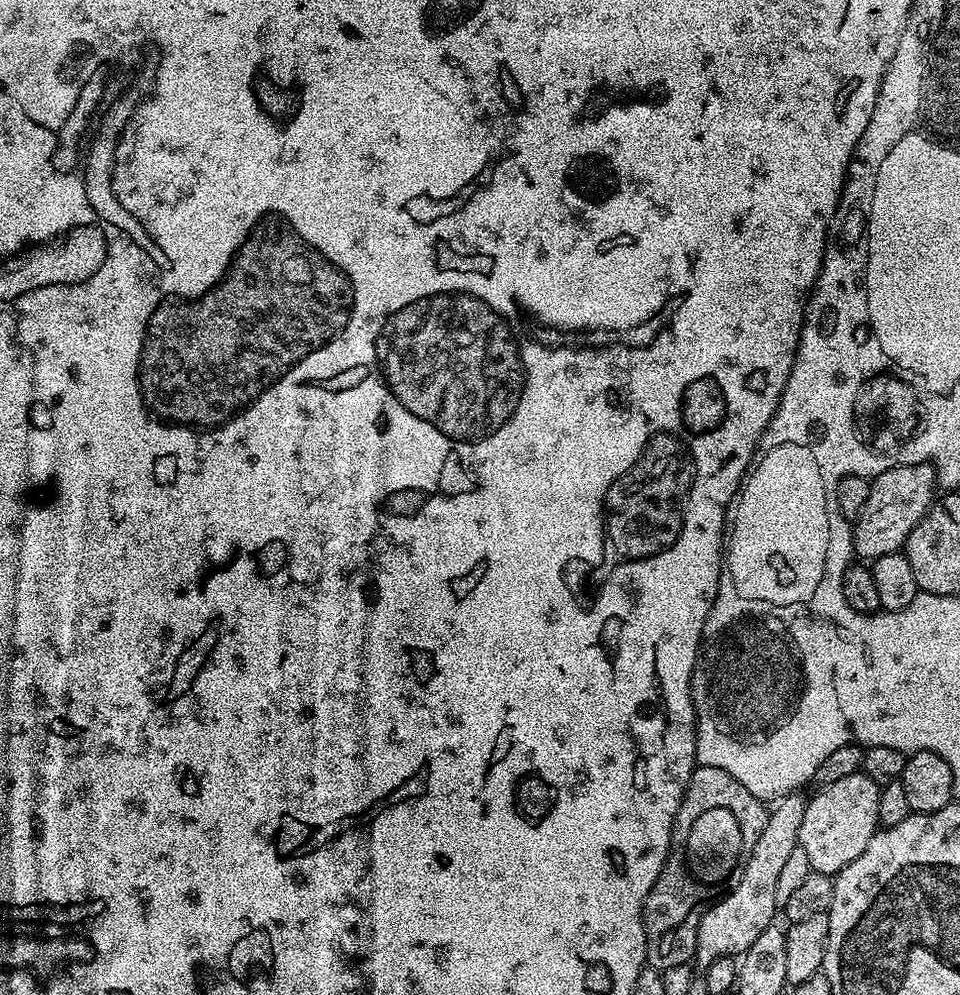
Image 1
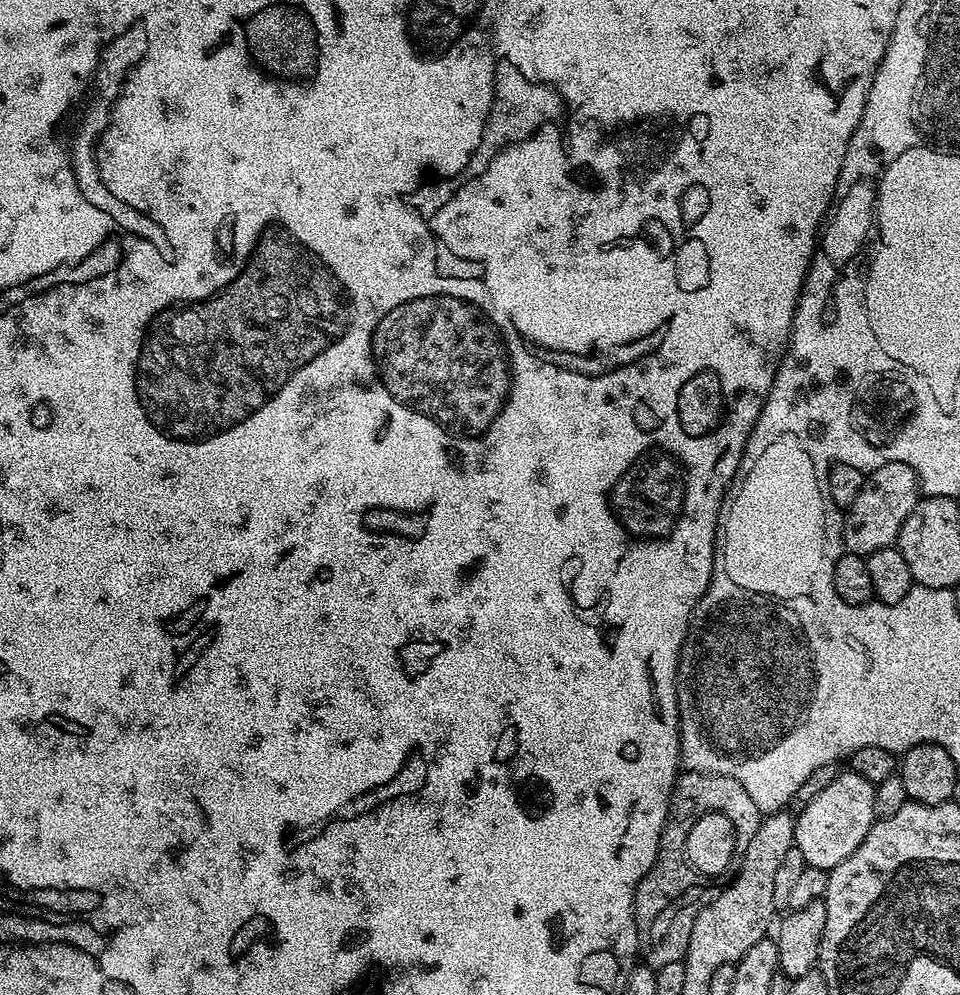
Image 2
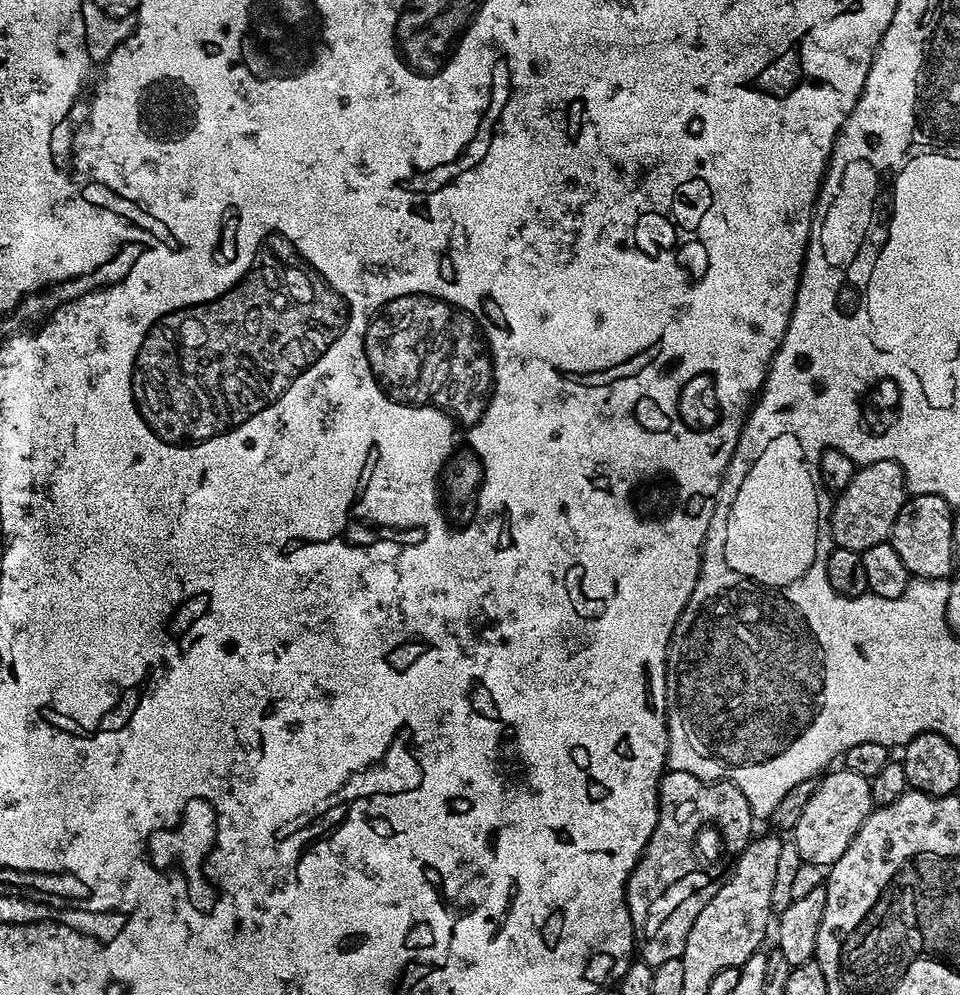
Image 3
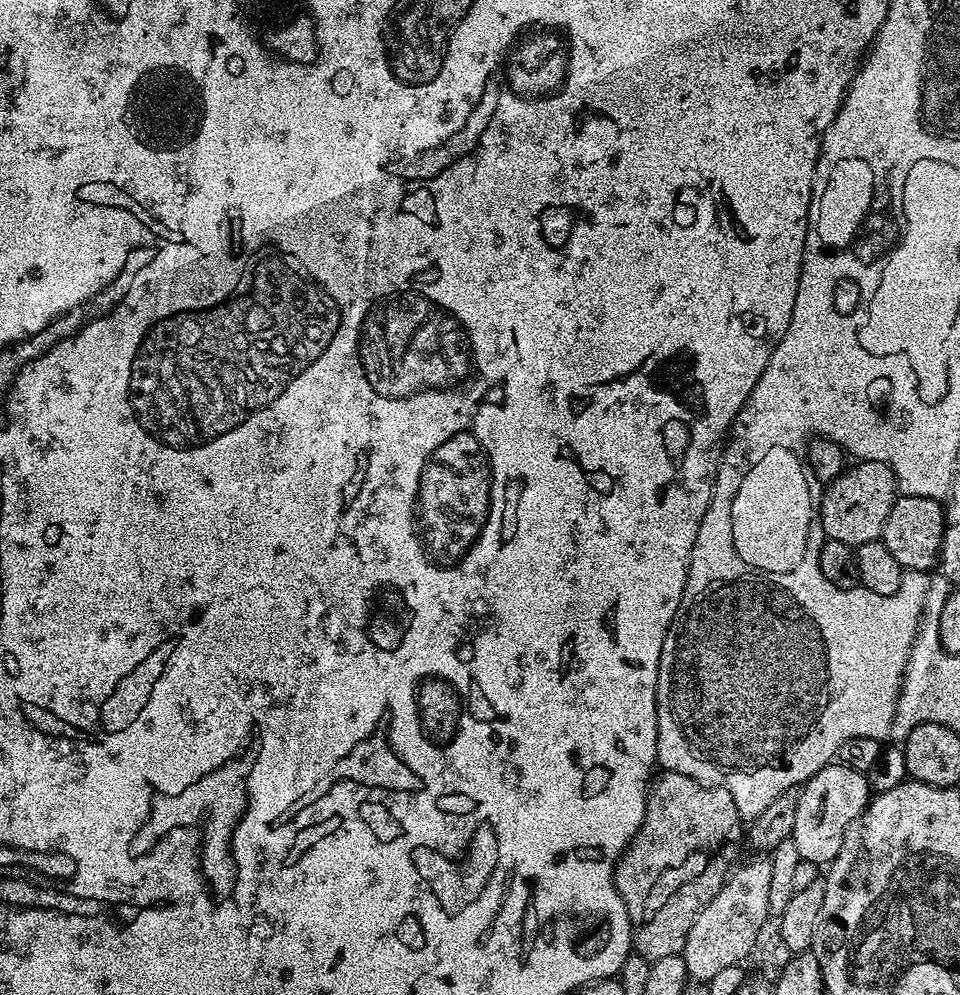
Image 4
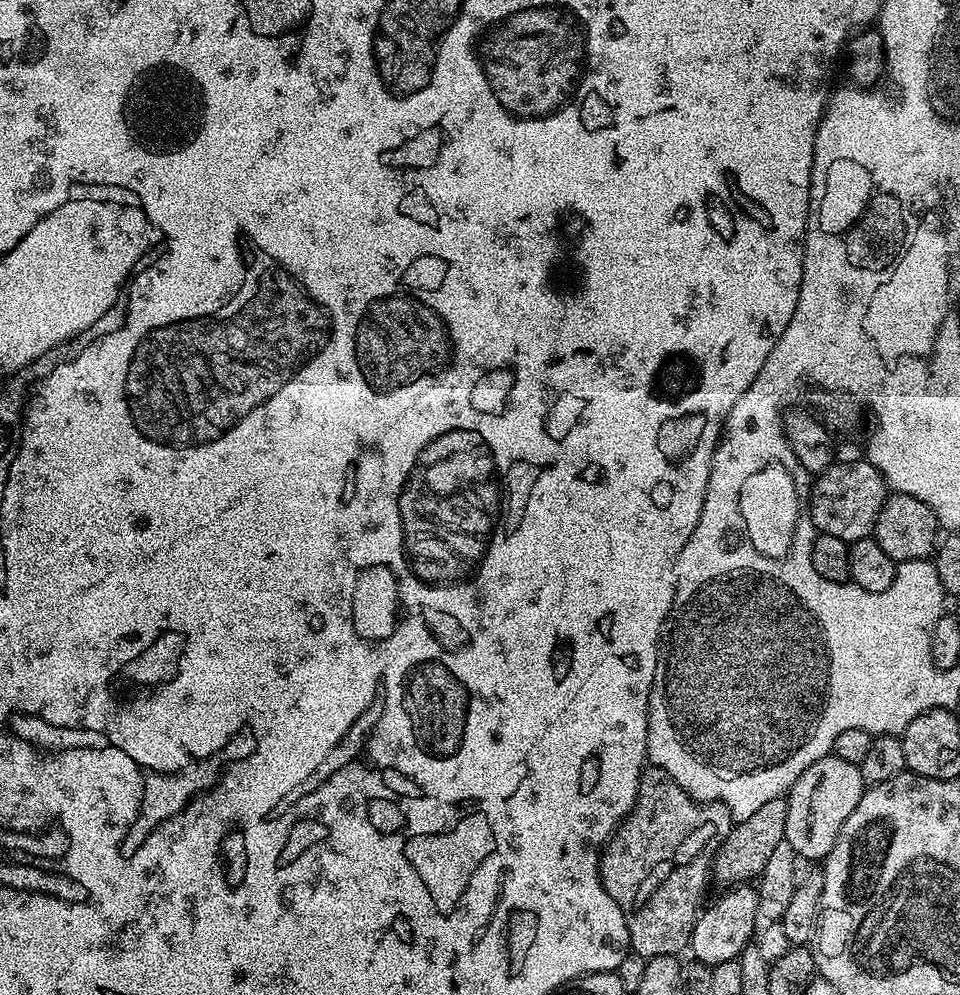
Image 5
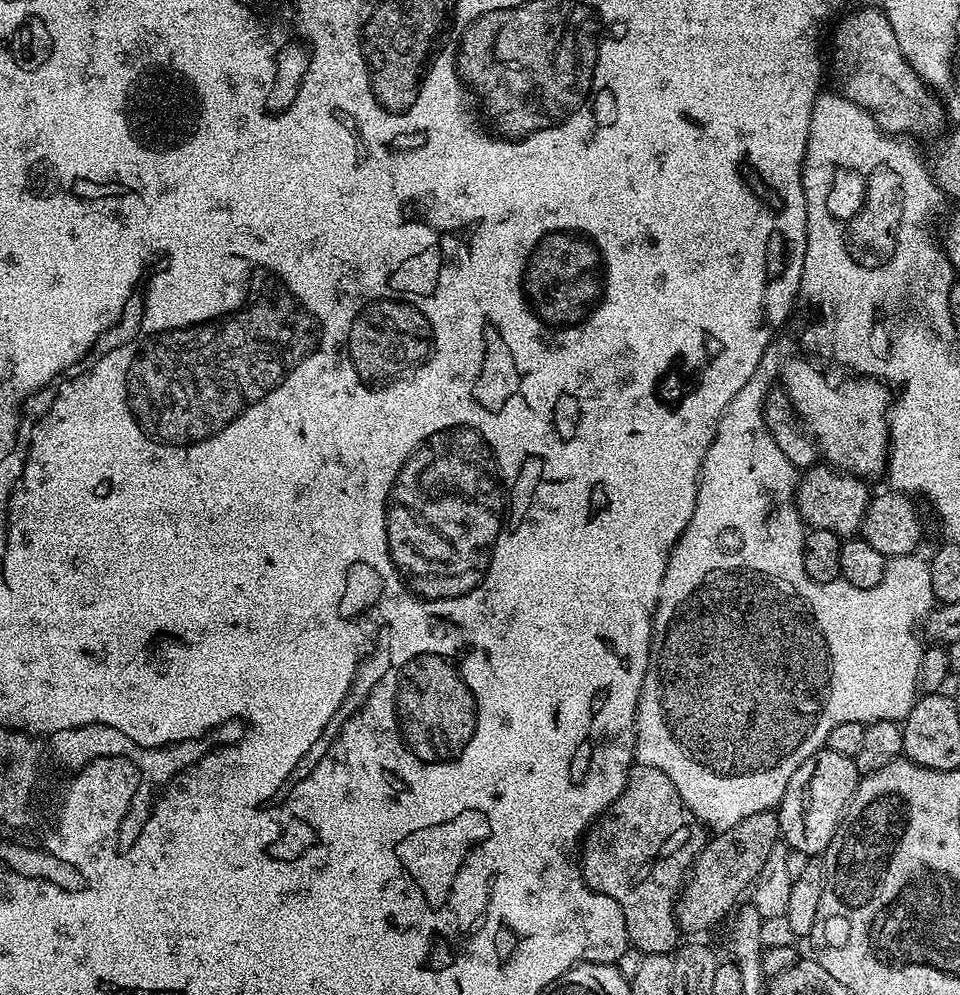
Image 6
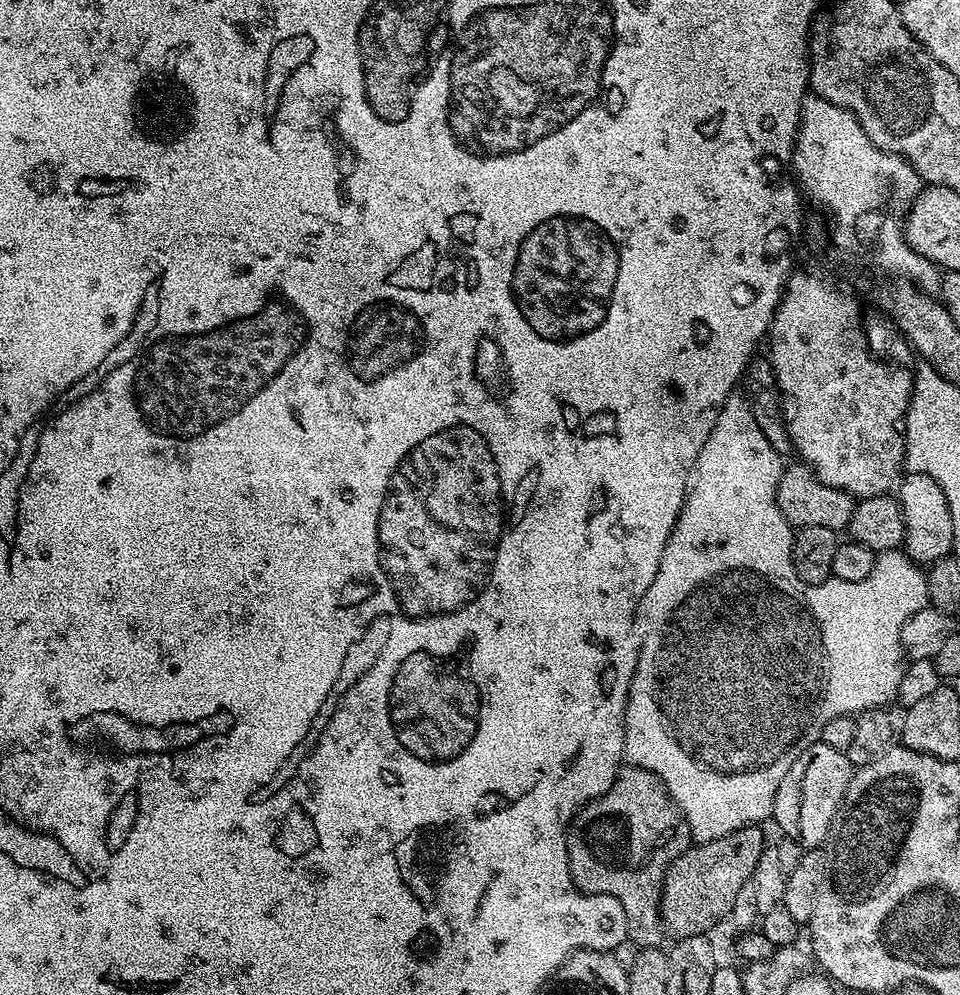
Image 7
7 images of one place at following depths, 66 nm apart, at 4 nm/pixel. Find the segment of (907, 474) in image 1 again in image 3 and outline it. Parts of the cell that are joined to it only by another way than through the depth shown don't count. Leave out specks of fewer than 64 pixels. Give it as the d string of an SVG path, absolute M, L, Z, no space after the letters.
M883 460L857 467L850 486L843 488L830 504L833 545L862 553L870 546L885 543L891 537L894 518L898 518L898 510L902 510L909 495L898 462Z

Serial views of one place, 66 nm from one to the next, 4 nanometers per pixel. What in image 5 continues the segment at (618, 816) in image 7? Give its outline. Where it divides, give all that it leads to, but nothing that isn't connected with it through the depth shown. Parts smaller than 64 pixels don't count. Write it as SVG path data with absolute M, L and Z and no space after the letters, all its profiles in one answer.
M651 766L645 767L634 806L600 853L600 881L604 895L620 907L621 917L628 927L631 951L653 960L659 956L679 957L680 951L683 948L685 951L691 945L696 918L705 903L704 891L712 876L712 860L722 842L726 842L733 823L726 805L696 800L665 772Z

